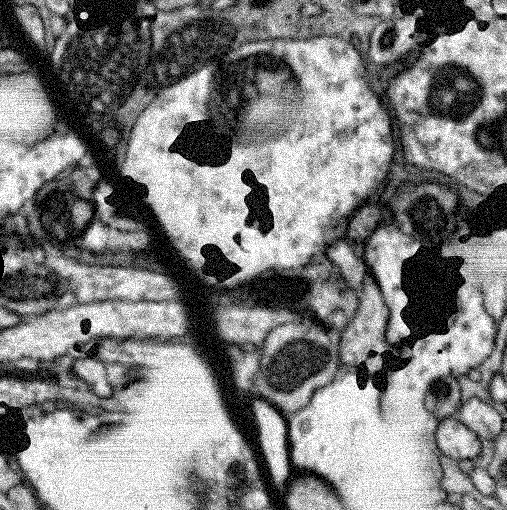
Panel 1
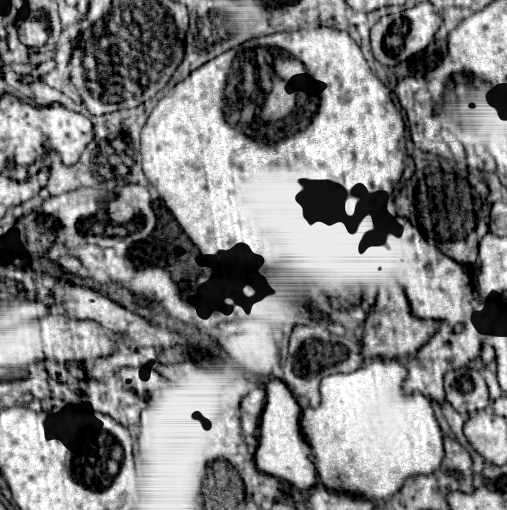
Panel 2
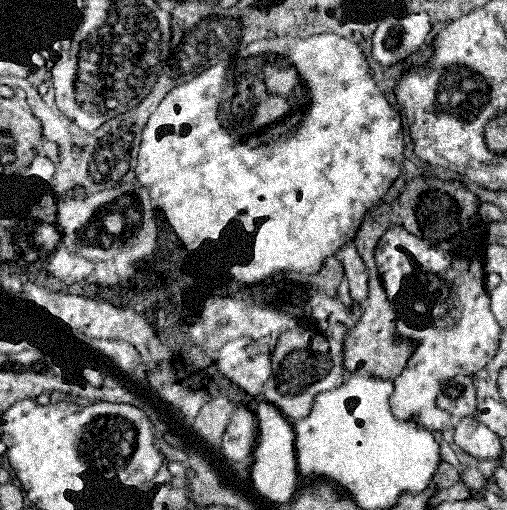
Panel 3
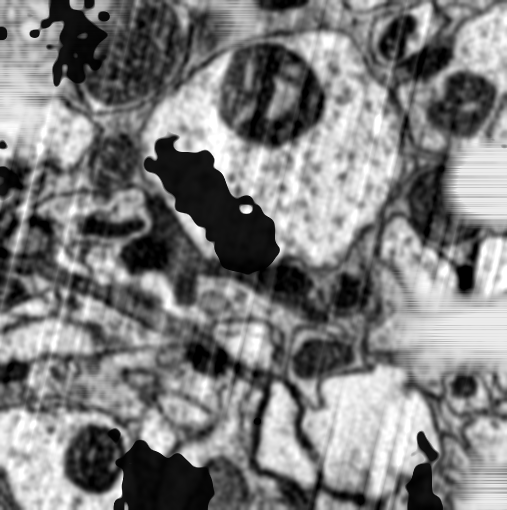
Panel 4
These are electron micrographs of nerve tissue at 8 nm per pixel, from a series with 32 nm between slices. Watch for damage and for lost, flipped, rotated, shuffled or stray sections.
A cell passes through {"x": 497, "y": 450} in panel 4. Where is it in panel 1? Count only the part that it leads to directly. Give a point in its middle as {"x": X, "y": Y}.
{"x": 452, "y": 436}

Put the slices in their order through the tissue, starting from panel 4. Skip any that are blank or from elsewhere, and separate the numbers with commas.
4, 2, 3, 1

